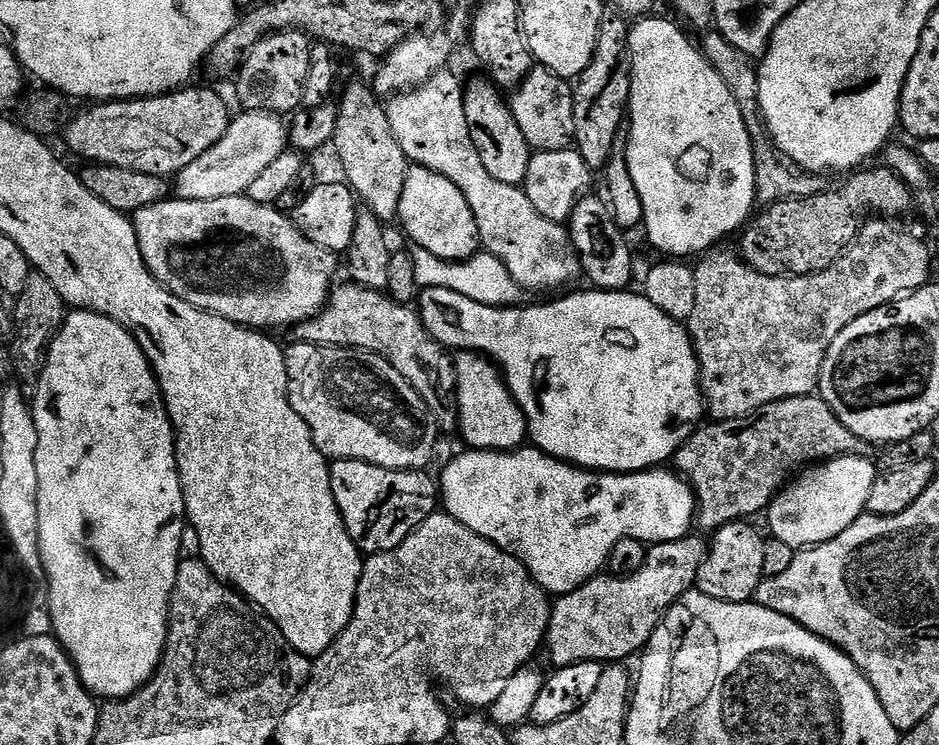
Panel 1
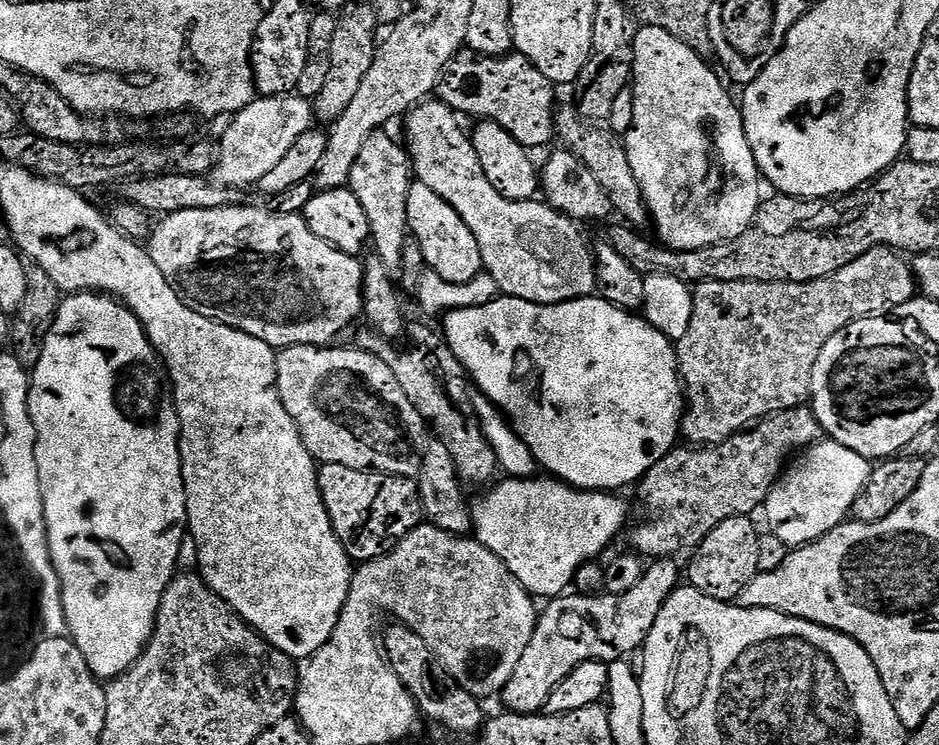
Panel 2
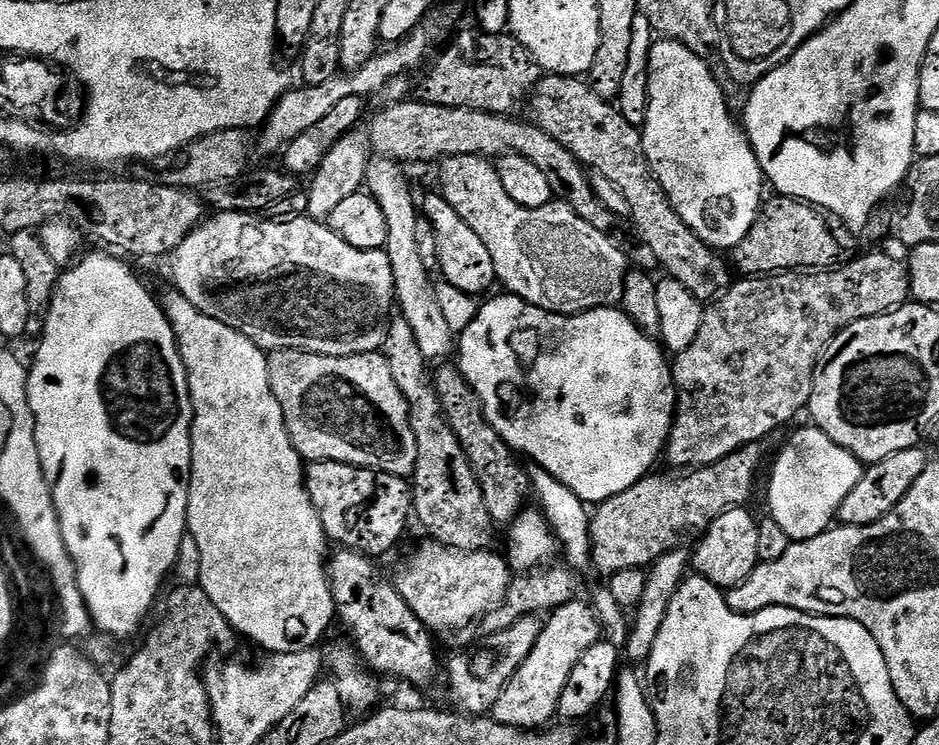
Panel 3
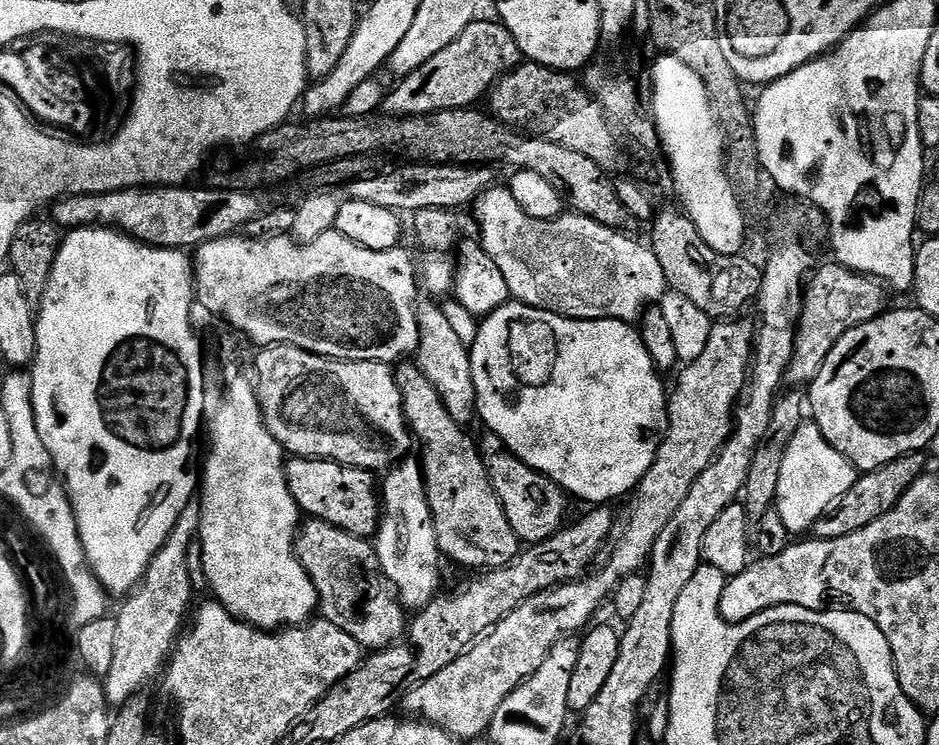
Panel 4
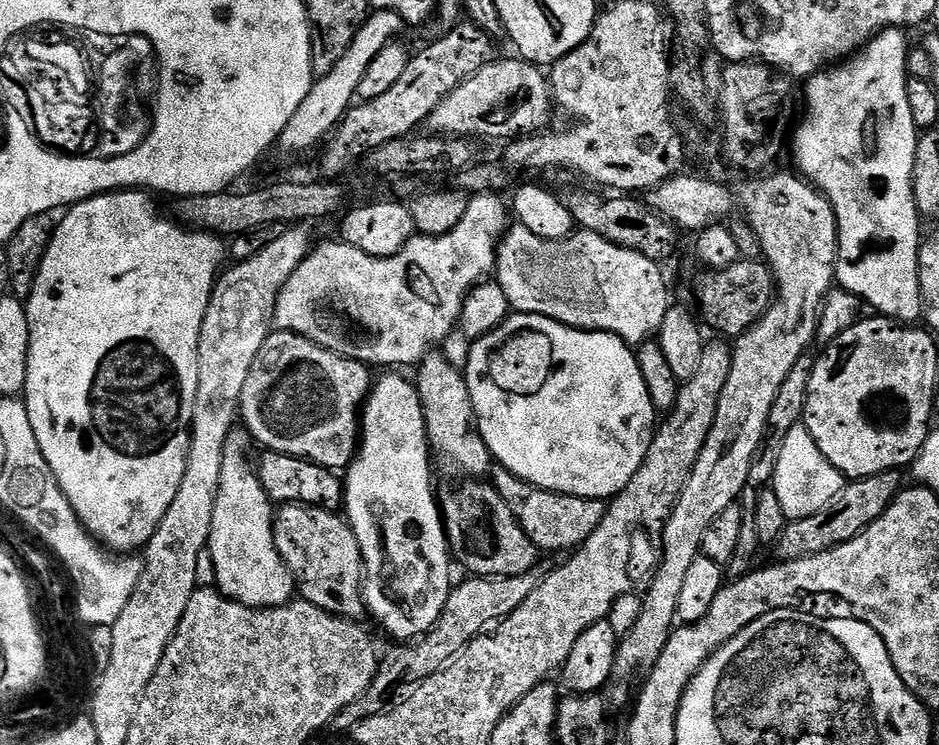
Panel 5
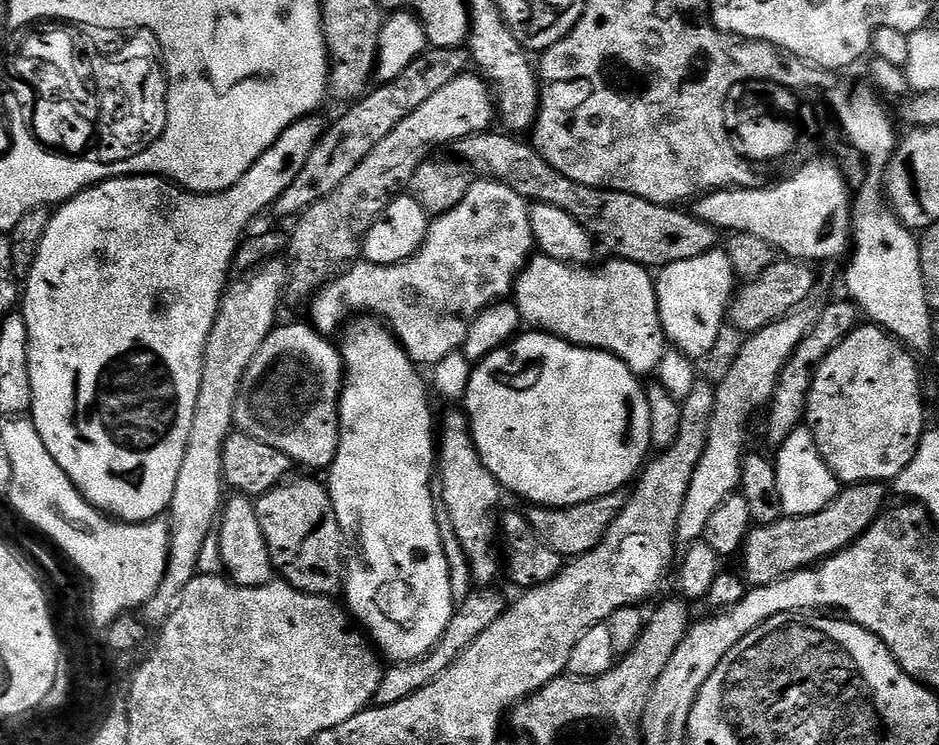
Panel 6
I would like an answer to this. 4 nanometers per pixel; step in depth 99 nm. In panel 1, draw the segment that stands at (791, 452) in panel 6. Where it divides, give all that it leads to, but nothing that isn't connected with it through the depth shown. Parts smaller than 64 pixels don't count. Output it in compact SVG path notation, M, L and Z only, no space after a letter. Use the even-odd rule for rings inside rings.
M838 456L801 471L766 510L770 534L796 552L832 541L865 513L877 475L877 465L863 456Z

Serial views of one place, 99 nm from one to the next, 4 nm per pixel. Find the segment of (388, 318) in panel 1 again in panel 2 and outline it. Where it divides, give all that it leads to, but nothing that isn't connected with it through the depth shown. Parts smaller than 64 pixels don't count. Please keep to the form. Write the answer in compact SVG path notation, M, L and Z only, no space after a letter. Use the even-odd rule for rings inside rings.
M416 328L412 332L412 345L399 352L395 343L385 340L375 331L367 331L361 334L358 347L363 352L373 352L379 360L386 362L386 366L390 366L390 370L394 370L402 390L406 390L406 398L410 398L410 402L414 402L424 415L439 444L450 450L450 458L454 458L461 481L469 485L487 485L493 479L491 476L498 472L495 452L472 409L468 394L470 377L462 362L458 362L454 350L450 350L447 340L437 329L435 332L432 328Z

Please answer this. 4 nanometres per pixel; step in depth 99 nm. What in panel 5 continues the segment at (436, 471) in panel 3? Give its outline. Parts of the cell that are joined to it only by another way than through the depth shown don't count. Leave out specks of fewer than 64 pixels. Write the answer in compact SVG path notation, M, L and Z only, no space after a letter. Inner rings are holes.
M471 478L455 486L453 492L442 496L442 515L448 546L459 567L461 564L472 576L521 576L533 571L537 567L537 546L526 538L510 506L502 502L491 483Z

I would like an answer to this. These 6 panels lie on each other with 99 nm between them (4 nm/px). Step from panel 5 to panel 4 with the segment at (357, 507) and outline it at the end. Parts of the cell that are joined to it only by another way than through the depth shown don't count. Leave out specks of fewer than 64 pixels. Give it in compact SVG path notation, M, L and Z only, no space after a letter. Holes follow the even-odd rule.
M405 458L387 473L384 480L384 500L382 496L382 515L374 537L376 557L380 560L380 570L385 580L394 589L399 601L408 610L419 610L427 606L440 588L440 560L442 553L436 541L436 531L432 525L432 515L428 499L424 493L424 473L419 459Z

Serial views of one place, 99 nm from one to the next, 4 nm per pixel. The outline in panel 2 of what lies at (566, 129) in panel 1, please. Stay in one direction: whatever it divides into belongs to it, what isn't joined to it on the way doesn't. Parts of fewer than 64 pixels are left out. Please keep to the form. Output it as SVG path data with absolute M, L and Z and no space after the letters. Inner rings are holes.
M462 50L448 63L438 85L439 99L451 106L454 111L465 117L476 116L475 118L495 121L496 124L502 125L523 148L529 150L544 148L552 139L554 141L557 139L556 92L558 92L557 85L552 84L550 78L542 74L542 70L538 70L522 55L487 56L471 50Z

